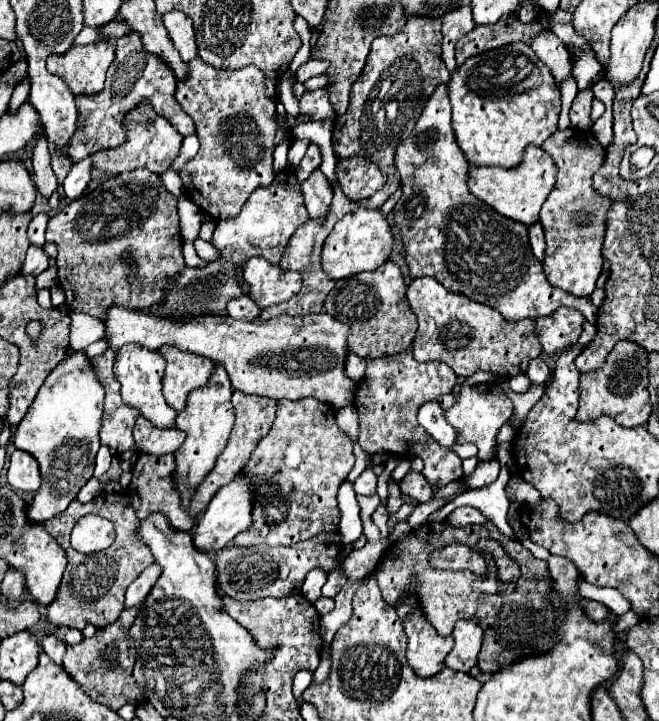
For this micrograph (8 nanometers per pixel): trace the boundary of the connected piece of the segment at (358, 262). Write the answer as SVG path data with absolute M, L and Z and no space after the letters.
M358 208L356 214L350 212L344 218L340 218L334 226L334 230L328 234L324 246L322 246L322 266L324 272L332 278L348 278L354 276L356 272L364 270L374 270L382 262L388 260L392 252L392 232L390 224L386 218L380 214L380 210L368 210L368 208Z

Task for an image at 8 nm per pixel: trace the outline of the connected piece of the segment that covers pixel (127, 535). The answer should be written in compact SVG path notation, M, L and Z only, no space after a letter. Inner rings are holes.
M126 492L118 494L98 494L94 500L80 504L78 500L72 500L72 504L52 520L44 522L44 528L52 534L52 538L58 540L62 548L66 548L68 554L68 566L62 578L62 584L58 588L56 600L46 606L46 618L52 626L68 626L82 630L86 624L96 624L106 626L112 624L120 612L124 610L124 592L130 582L134 582L140 572L154 562L150 548L136 540L136 528L138 528L138 518L136 512L132 510L130 498ZM98 512L98 516L110 520L116 528L116 540L112 546L108 546L102 552L96 554L80 554L70 546L70 530L86 514Z

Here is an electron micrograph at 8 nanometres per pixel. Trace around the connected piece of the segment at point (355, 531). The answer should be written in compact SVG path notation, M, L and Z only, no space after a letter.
M344 482L338 490L338 508L340 508L338 532L344 544L352 544L362 534L362 522L360 522L360 508L356 502L356 492L350 482Z

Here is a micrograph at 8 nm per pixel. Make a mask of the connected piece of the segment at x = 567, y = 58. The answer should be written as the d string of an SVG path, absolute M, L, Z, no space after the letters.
M542 32L532 40L534 54L550 68L554 80L560 84L572 76L574 54L566 48L566 44L554 32Z

